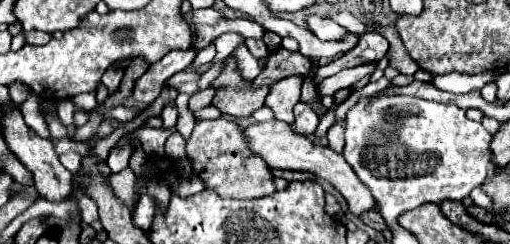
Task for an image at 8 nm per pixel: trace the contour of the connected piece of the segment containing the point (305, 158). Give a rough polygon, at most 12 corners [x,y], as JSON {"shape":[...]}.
{"shape":[[282,121],[242,129],[252,153],[274,169],[332,183],[360,217],[372,193],[344,157]]}

